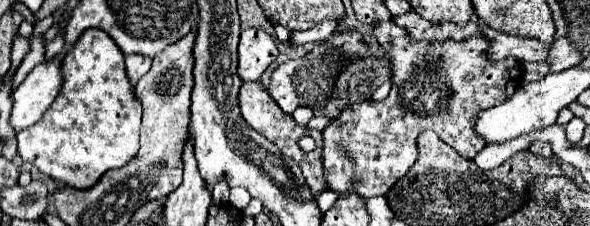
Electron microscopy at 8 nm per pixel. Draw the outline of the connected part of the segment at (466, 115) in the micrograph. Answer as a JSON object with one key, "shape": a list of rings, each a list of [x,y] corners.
{"shape":[[[393,19],[379,21],[373,25],[373,35],[377,37],[381,49],[389,57],[391,69],[391,91],[379,103],[363,101],[357,105],[349,105],[323,129],[323,173],[327,177],[327,185],[335,193],[343,193],[343,189],[351,189],[351,177],[359,177],[359,195],[375,197],[385,195],[397,179],[401,179],[411,167],[409,161],[415,157],[417,135],[425,129],[431,129],[439,135],[441,141],[451,145],[461,157],[473,159],[483,147],[485,141],[473,133],[473,123],[481,109],[489,109],[507,101],[515,89],[521,85],[521,63],[515,57],[507,57],[503,61],[491,61],[487,57],[487,49],[491,41],[483,31],[479,37],[469,37],[463,41],[411,41],[407,37],[407,29],[399,29]]]}

